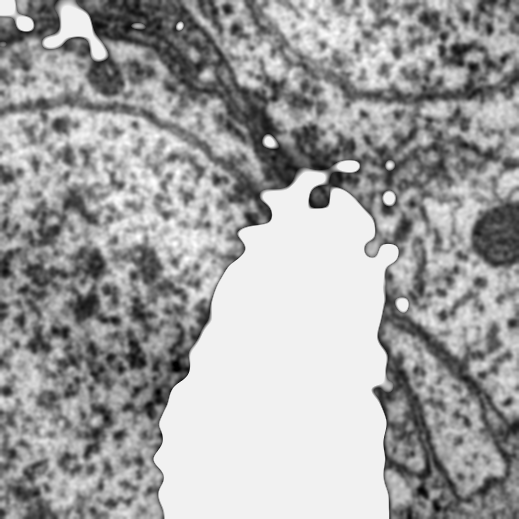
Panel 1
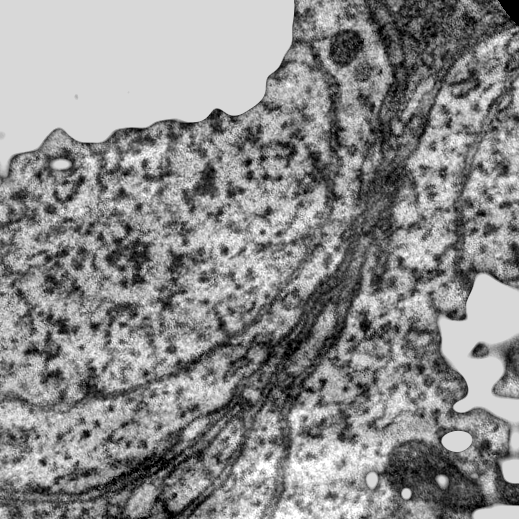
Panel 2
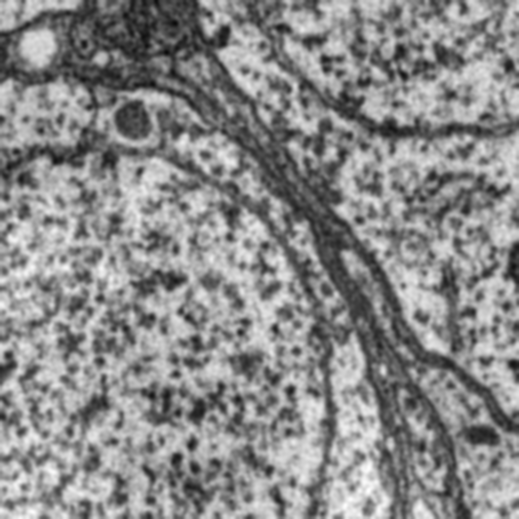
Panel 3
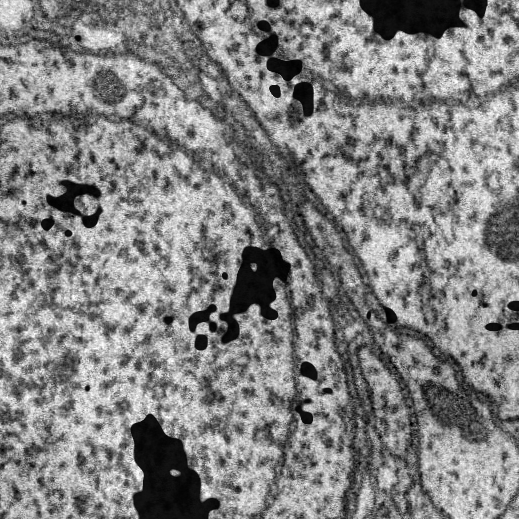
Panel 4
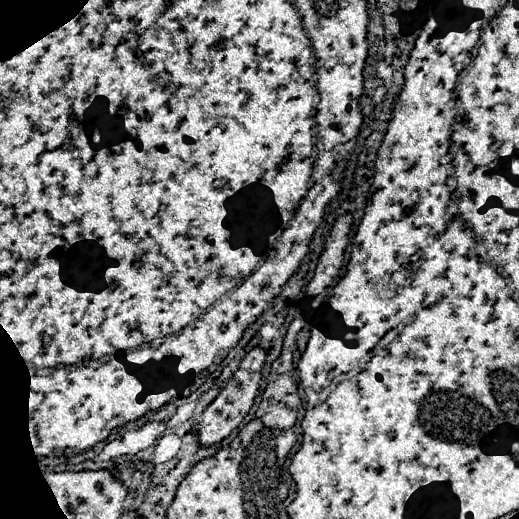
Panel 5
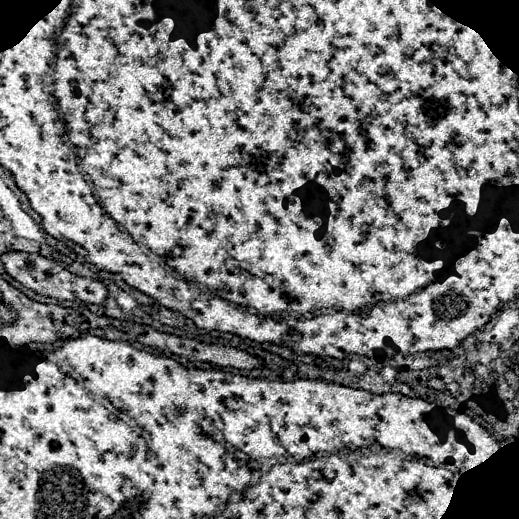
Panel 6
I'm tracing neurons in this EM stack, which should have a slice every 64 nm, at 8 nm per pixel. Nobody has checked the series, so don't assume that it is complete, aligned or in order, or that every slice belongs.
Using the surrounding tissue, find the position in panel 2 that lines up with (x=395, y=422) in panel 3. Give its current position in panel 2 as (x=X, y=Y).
(x=209, y=426)

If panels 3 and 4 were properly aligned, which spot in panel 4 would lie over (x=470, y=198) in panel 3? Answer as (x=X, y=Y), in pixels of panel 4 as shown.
(x=443, y=167)

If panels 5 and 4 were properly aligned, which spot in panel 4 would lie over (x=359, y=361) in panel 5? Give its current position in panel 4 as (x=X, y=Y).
(x=422, y=270)

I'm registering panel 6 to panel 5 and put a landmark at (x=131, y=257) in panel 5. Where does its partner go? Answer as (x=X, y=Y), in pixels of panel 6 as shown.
(x=171, y=156)

